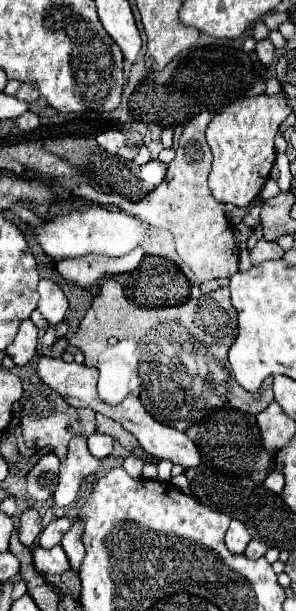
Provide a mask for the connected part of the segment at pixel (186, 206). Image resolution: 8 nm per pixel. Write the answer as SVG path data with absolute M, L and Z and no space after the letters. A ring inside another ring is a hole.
M199 113L193 121L189 121L183 129L183 135L179 137L177 155L169 163L167 175L163 183L147 193L145 197L137 201L129 201L121 195L105 195L95 191L87 183L77 184L73 189L75 197L81 197L83 201L95 203L95 205L115 205L143 221L147 221L153 227L165 229L175 237L179 257L191 267L198 281L209 281L219 277L231 277L235 271L239 271L239 247L231 239L231 223L225 217L225 205L215 201L207 187L207 175L211 171L211 149L205 141L205 129L211 121L209 113Z

